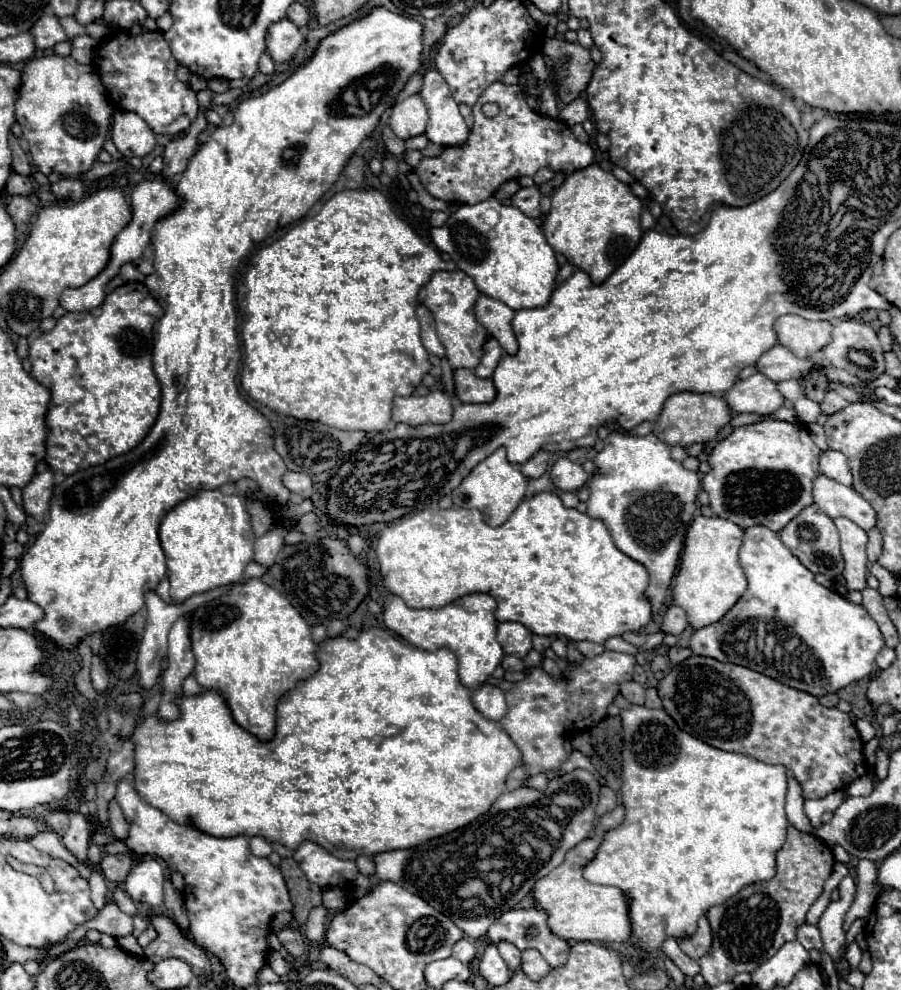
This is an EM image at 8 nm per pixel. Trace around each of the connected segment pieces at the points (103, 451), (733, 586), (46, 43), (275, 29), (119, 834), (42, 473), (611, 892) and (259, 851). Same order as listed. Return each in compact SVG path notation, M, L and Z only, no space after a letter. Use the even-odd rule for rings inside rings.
M126 283L118 289L114 289L102 303L100 313L66 313L64 317L58 319L56 327L48 333L42 331L32 331L28 335L28 345L30 345L30 361L32 361L32 379L36 379L38 383L42 383L48 391L50 391L50 405L48 405L48 413L46 413L46 427L48 427L48 435L46 435L46 463L50 465L50 469L60 471L64 475L72 475L76 471L84 471L86 467L94 467L98 463L106 463L118 455L124 455L128 451L132 451L150 431L150 427L156 421L158 415L158 407L160 407L160 383L154 375L152 369L152 347L154 347L154 339L152 339L152 327L156 325L158 319L162 319L164 311L158 305L158 301L150 295L148 287L144 283Z
M698 515L684 541L680 569L672 587L672 599L688 615L692 629L702 629L716 623L730 611L730 607L746 591L746 577L738 563L738 549L742 545L744 529L722 517L702 517Z
M42 15L42 19L38 19L38 23L34 23L34 27L28 31L34 39L34 45L38 49L48 49L54 47L60 41L66 41L66 33L58 23L58 17L54 15Z
M282 19L282 21L272 23L268 27L266 47L268 47L268 53L274 61L280 61L280 63L290 61L296 55L296 51L300 49L302 43L304 43L302 33L288 19Z
M116 801L110 803L108 813L110 813L110 829L112 829L114 837L116 837L118 841L124 841L126 835L128 835L128 823L126 823L126 819L124 819L124 815L122 815L122 809L118 807Z
M42 461L36 467L34 479L22 489L26 515L32 515L36 521L44 521L44 515L50 505L52 489L54 489L54 475L48 469L48 465Z
M618 807L598 821L594 833L586 837L582 843L572 847L566 853L562 865L558 865L550 875L542 877L534 885L534 899L548 911L548 925L554 935L570 941L600 941L600 943L614 943L614 941L630 941L632 927L630 927L630 901L628 895L618 887L608 885L592 885L584 879L582 871L594 859L602 837L608 829L618 827L624 821L624 807Z
M252 837L250 839L250 851L256 857L268 857L272 853L272 845L266 839L262 839L262 837Z

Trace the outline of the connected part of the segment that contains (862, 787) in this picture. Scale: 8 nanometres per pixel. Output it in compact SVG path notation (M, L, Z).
M864 775L864 777L856 779L854 783L850 783L850 785L846 787L846 793L848 793L848 795L866 795L866 793L872 791L872 787L874 787L872 779L870 779L868 775Z

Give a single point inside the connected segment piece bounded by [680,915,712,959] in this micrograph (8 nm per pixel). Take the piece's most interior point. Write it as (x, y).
(696, 945)

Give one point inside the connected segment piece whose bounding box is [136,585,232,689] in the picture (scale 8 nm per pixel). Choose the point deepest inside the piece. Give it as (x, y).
(161, 616)

